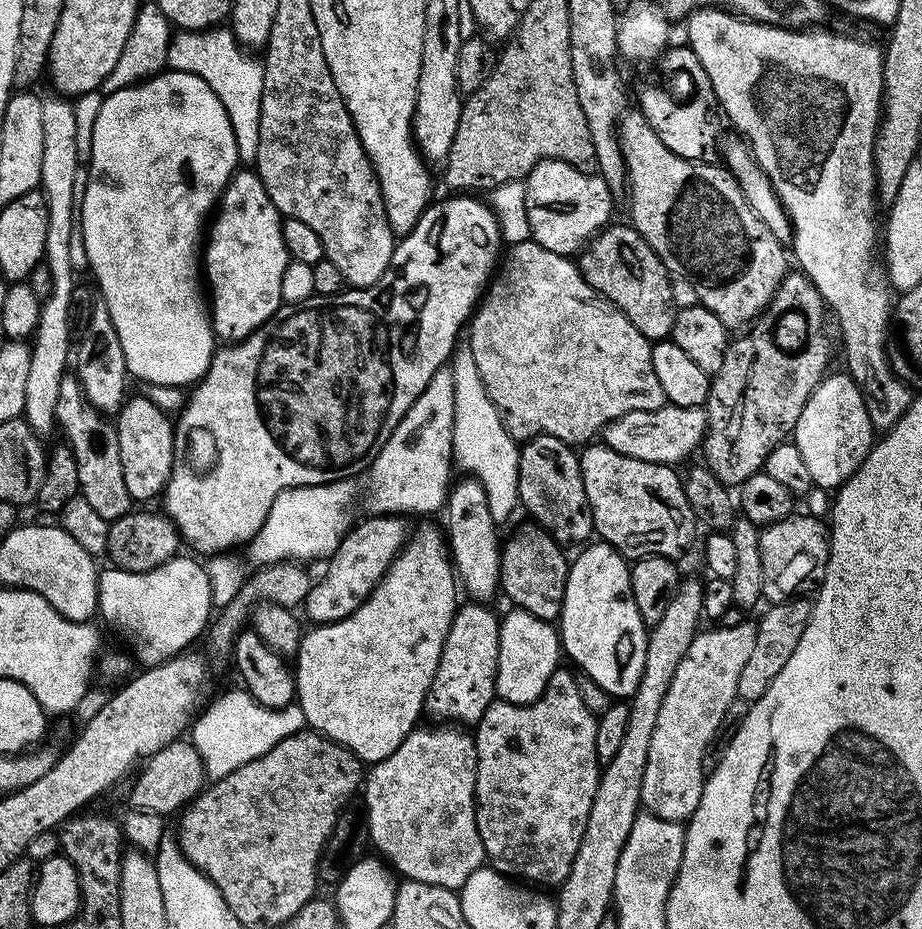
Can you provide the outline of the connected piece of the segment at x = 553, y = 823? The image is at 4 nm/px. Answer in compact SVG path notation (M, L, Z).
M564 666L557 667L543 694L532 704L511 704L502 699L493 700L490 706L486 706L486 714L482 714L479 724L474 728L476 742L476 821L478 822L478 834L482 838L482 846L487 863L496 871L509 878L515 878L520 882L527 882L532 886L544 886L540 884L553 884L559 886L570 874L574 854L578 854L578 846L582 846L582 834L586 830L586 822L590 818L590 806L594 802L596 787L600 781L602 765L596 759L594 750L594 734L596 733L597 717L590 710L578 694L576 676L568 673Z

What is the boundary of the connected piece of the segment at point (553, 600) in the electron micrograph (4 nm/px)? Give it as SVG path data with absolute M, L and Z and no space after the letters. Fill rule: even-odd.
M535 522L527 523L508 541L503 541L499 591L512 608L526 610L534 614L534 618L556 622L564 605L570 560L564 557L565 549L550 533Z

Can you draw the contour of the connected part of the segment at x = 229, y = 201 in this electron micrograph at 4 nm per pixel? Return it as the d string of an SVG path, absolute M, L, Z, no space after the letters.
M237 171L220 195L215 216L211 221L210 231L206 236L206 247L202 252L202 272L206 277L207 291L210 293L212 331L217 341L239 342L246 339L254 330L258 330L258 326L262 326L284 304L282 274L286 274L290 257L286 250L286 242L282 238L280 211L276 209L274 202L270 202L270 194L266 194L266 186L262 186L255 171Z

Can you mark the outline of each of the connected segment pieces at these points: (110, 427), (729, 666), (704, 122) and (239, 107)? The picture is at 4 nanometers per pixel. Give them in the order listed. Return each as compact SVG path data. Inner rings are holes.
M64 375L58 386L56 423L59 431L64 431L63 439L72 449L74 462L78 462L79 495L84 496L91 508L109 522L133 511L134 501L130 490L126 490L122 475L122 454L118 450L116 425L88 401L75 375Z
M745 622L729 629L709 628L709 632L697 632L694 642L690 642L690 650L678 662L674 682L670 682L670 690L662 698L662 710L658 710L658 726L654 726L654 738L650 738L650 758L646 758L640 795L643 811L649 816L684 822L694 814L706 779L702 758L728 707L737 703L738 678L754 650L755 623Z
M691 46L684 48L669 47L663 53L662 61L672 72L685 72L692 79L692 88L696 93L693 94L692 100L675 100L670 93L664 88L644 88L640 92L640 104L638 110L646 118L650 130L658 134L662 146L666 150L674 150L687 160L704 160L716 148L716 139L720 136L720 120L718 115L718 101L710 78L706 70L702 70L702 62L694 54ZM716 112L717 116L716 117ZM720 119L720 120L719 120Z
M217 26L202 32L180 30L175 33L168 51L168 68L173 72L194 74L218 94L218 102L226 106L230 126L234 126L234 138L238 142L241 161L255 161L258 154L258 126L262 110L262 82L264 66L249 49L237 40L231 27Z

